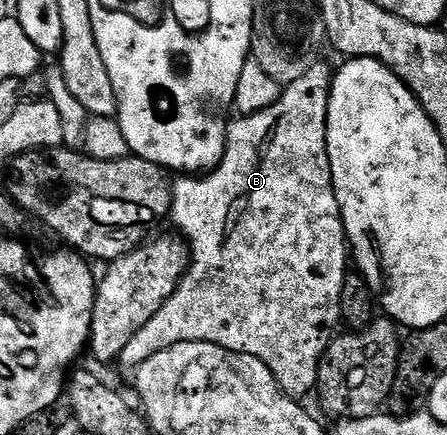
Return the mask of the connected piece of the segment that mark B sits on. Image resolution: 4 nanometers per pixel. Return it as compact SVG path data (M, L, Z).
M315 64L307 72L303 72L303 76L299 76L293 82L290 82L281 91L281 97L277 99L275 104L271 104L267 108L263 108L259 112L254 114L246 114L244 116L237 116L228 123L225 132L225 151L221 157L221 163L212 170L212 172L206 173L205 176L209 180L209 202L205 202L205 206L201 206L201 210L197 210L197 206L193 206L193 210L183 212L179 214L179 221L181 221L180 233L187 239L189 249L191 251L191 257L189 259L189 268L185 273L184 278L181 279L177 286L177 290L169 299L163 304L161 308L148 320L147 324L143 325L143 328L139 328L135 336L131 338L131 342L127 344L122 350L121 357L119 359L120 365L130 366L130 368L136 368L142 365L147 359L155 354L155 352L163 352L163 348L172 349L175 344L180 342L196 342L198 340L202 342L216 342L218 344L227 344L230 350L240 350L247 352L251 356L255 356L259 360L263 360L263 364L267 364L267 368L271 370L275 376L275 380L281 386L283 393L289 395L290 398L298 400L304 399L304 394L312 395L317 385L317 369L321 363L321 357L323 352L329 347L329 343L333 341L335 337L335 331L338 329L341 322L341 313L339 312L339 296L343 292L343 284L345 283L345 275L347 273L347 267L345 267L345 258L347 262L347 239L345 237L345 225L341 219L341 209L337 203L337 197L333 191L333 181L331 180L331 164L329 163L329 157L327 156L327 108L329 107L329 88L331 85L331 70L327 67L321 66L322 64Z

